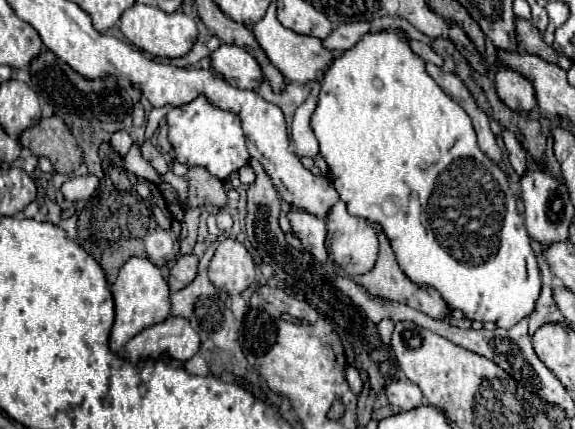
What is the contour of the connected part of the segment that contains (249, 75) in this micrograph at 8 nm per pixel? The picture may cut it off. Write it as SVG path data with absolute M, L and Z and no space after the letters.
M221 43L211 53L211 67L223 75L223 79L239 89L257 89L263 75L259 63L243 47Z

